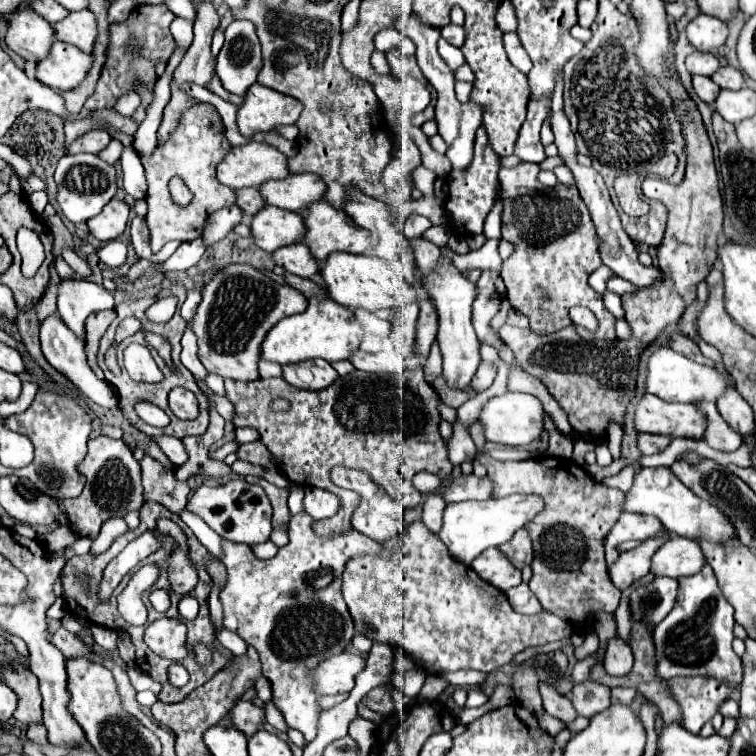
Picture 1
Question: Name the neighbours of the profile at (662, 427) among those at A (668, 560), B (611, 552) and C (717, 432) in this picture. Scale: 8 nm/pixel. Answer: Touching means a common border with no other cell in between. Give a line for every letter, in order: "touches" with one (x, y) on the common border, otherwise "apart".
A: apart
B: apart
C: touches (705, 416)

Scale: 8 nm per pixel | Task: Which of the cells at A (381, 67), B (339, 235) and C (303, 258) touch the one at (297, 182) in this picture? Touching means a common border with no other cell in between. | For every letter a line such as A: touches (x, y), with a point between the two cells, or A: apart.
A: apart
B: touches (310, 204)
C: apart

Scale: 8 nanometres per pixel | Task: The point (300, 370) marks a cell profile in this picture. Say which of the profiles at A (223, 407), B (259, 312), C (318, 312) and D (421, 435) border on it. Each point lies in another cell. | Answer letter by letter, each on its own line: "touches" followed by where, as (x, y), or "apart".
A: apart
B: apart
C: touches (307, 359)
D: touches (308, 389)

